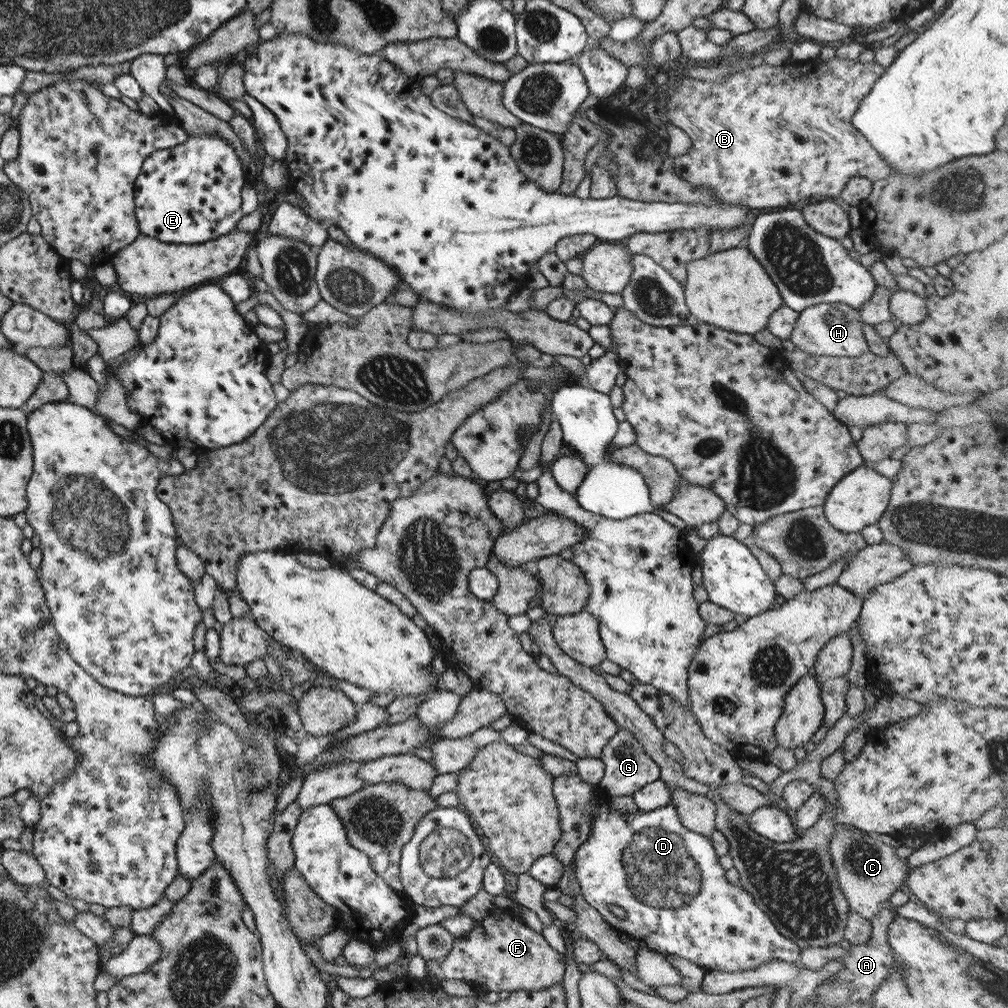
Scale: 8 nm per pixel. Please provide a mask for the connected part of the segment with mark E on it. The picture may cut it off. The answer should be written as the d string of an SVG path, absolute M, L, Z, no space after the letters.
M192 134L182 144L152 153L133 186L140 232L172 244L202 244L227 235L242 220L240 192L248 178L234 147L219 134Z

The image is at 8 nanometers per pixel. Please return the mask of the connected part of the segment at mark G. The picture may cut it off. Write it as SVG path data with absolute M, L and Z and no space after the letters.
M626 732L617 734L603 749L601 760L605 764L605 773L597 785L597 789L606 792L610 799L624 794L634 794L639 788L660 778L660 767L652 757L643 749L635 745L634 740Z

